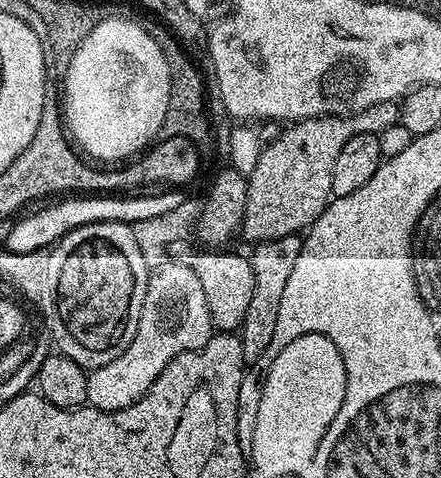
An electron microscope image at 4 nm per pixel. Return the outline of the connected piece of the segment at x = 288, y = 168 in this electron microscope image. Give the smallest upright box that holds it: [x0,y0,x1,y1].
[241,101,399,243]

